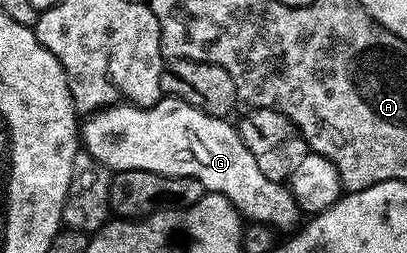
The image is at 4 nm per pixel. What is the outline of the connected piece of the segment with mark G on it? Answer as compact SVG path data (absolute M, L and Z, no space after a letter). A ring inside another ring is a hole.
M163 98L151 108L139 108L136 104L119 102L109 108L99 108L97 112L87 115L80 128L80 144L93 160L110 169L111 173L124 170L148 170L156 174L173 174L196 178L202 183L206 192L218 192L247 221L266 224L269 228L281 230L299 227L300 209L289 187L285 183L268 178L260 166L256 166L256 158L252 158L252 150L244 146L237 127L229 124L229 119L210 116L201 112L183 100Z

